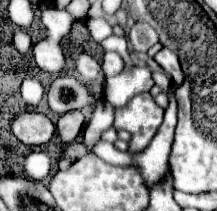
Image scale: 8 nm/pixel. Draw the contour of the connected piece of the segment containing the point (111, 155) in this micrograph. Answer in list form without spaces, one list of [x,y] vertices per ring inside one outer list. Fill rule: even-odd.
[[[172,88],[170,106],[166,108],[164,122],[158,128],[152,142],[148,144],[148,148],[144,148],[142,152],[122,152],[112,142],[98,142],[94,152],[108,164],[138,168],[144,178],[144,186],[150,190],[168,174],[168,154],[174,140],[174,128],[176,128],[176,98]]]

